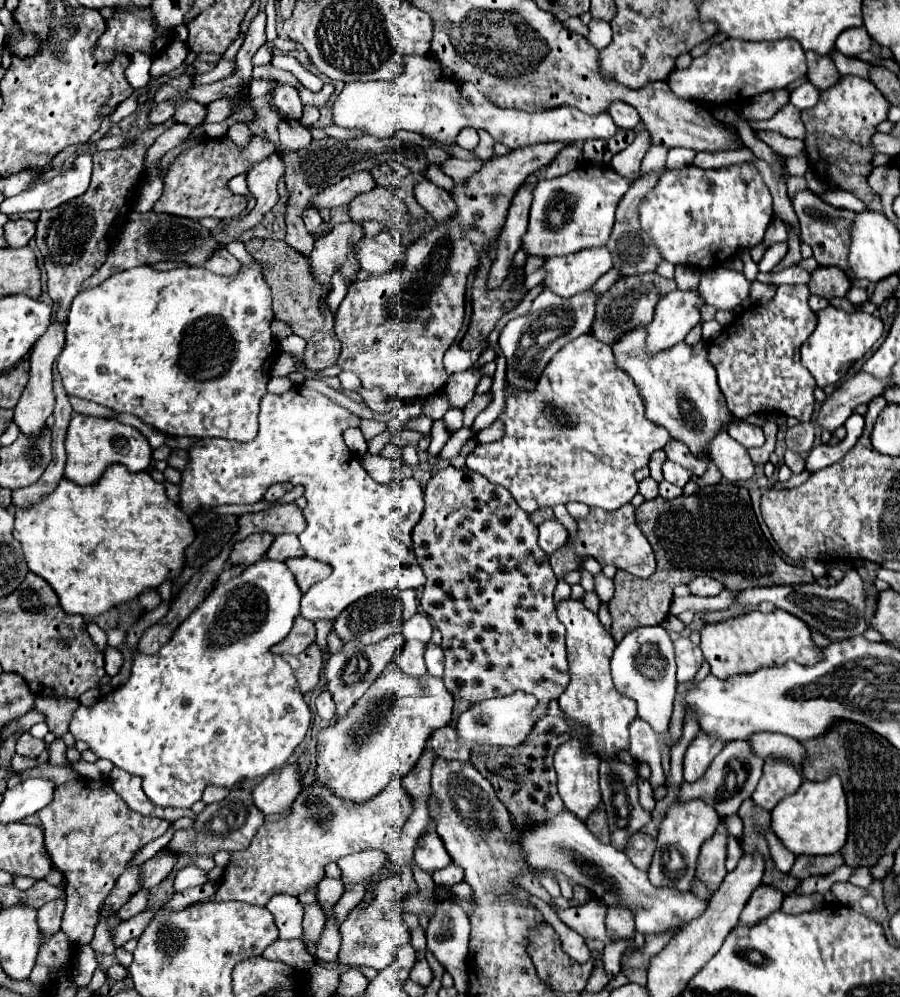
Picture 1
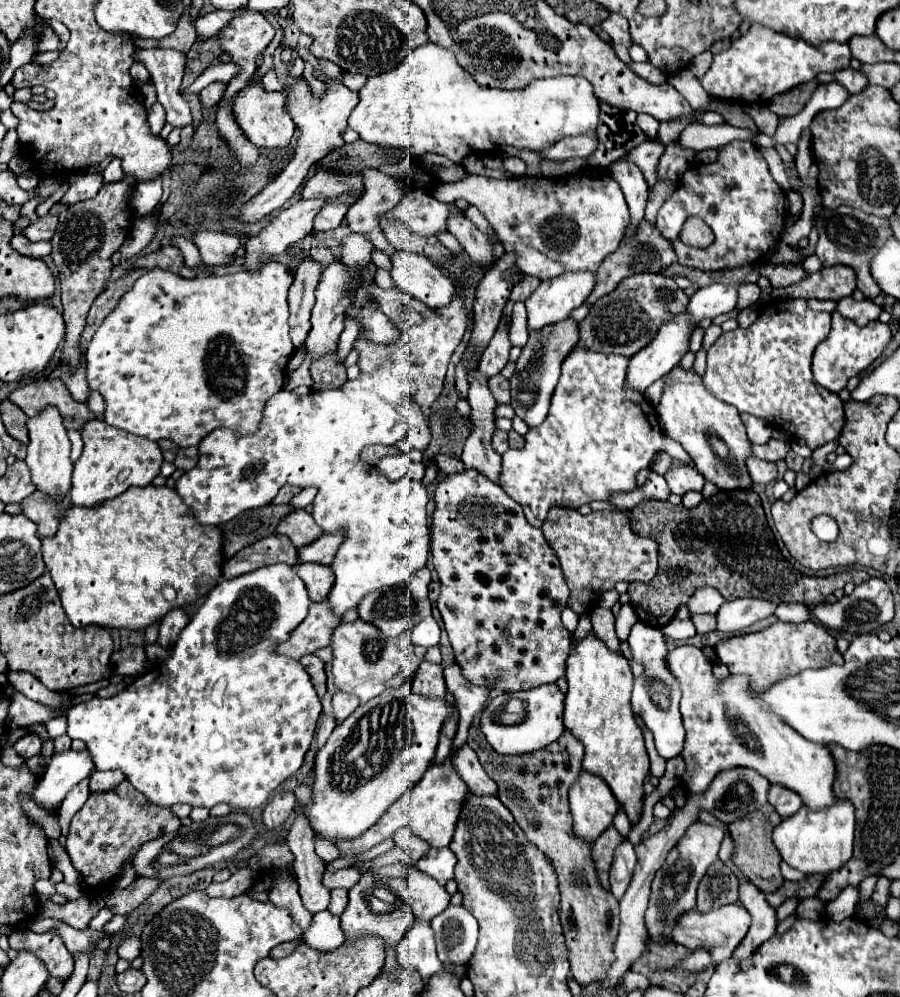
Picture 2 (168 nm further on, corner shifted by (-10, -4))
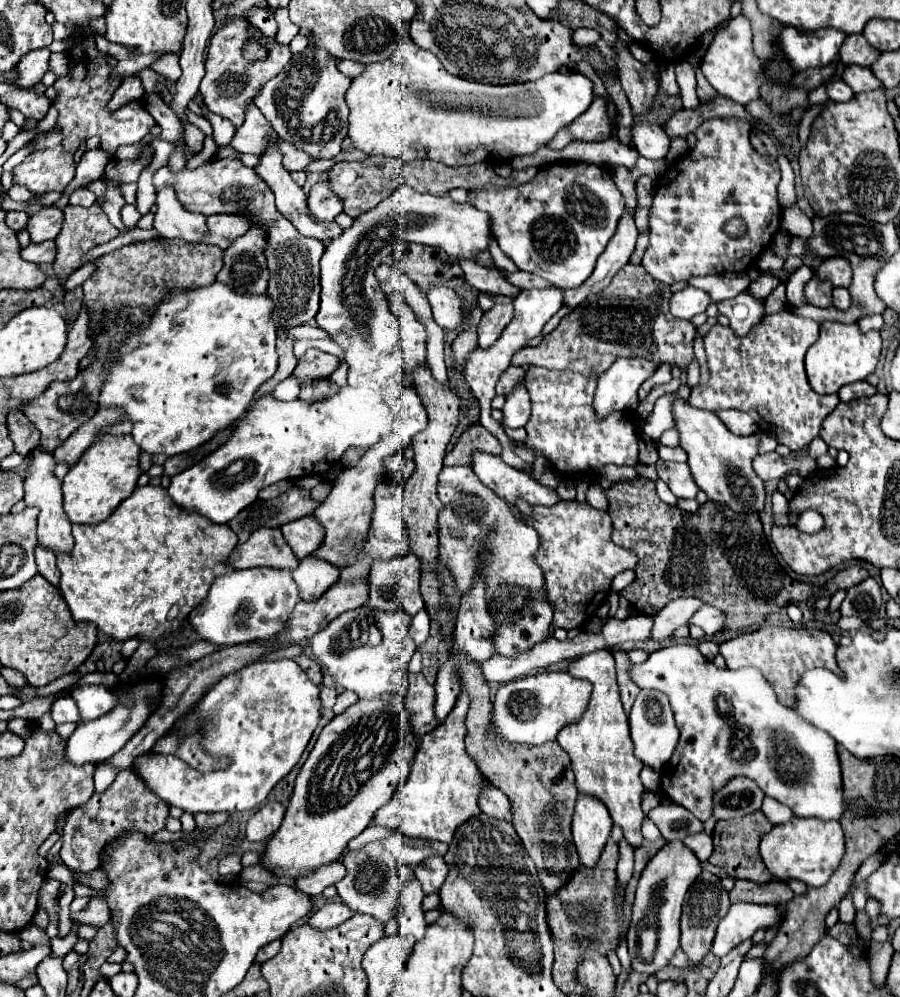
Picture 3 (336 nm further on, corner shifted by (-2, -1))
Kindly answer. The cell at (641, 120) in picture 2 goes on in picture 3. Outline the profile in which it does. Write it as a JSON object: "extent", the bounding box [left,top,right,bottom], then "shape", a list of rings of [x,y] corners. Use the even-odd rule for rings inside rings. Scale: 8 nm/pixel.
{"extent":[631,119,669,159],"shape":[[[641,119],[633,125],[631,133],[633,133],[633,145],[639,151],[639,155],[647,159],[663,159],[667,155],[669,137],[665,135],[661,125]]]}

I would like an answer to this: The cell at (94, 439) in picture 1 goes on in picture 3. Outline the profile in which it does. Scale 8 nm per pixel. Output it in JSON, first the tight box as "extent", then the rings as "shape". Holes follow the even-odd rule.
{"extent":[63,433,143,523],"shape":[[[99,433],[99,439],[79,457],[63,479],[65,513],[71,523],[99,523],[107,519],[111,511],[135,489],[137,479],[143,473],[139,467],[139,455],[141,447],[131,435]]]}

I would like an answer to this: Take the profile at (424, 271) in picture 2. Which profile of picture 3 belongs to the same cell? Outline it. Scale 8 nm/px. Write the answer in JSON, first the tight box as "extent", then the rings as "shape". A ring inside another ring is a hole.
{"extent":[427,285,465,329],"shape":[[[429,285],[427,299],[433,309],[435,323],[443,329],[457,329],[463,323],[465,311],[463,303],[451,287],[445,285]]]}

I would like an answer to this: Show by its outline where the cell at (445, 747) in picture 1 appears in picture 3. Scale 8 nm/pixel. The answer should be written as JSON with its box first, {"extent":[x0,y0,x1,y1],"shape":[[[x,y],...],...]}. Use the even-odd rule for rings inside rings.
{"extent":[479,783,511,821],"shape":[[[487,783],[479,795],[479,809],[491,817],[505,817],[507,821],[511,821],[509,799],[491,783]]]}

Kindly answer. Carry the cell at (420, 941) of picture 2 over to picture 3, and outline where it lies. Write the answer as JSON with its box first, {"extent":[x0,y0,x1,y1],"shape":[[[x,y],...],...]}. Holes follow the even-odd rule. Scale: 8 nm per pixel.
{"extent":[397,879,429,939],"shape":[[[417,879],[411,883],[403,883],[399,905],[397,905],[397,921],[403,937],[413,937],[413,939],[425,937],[429,923],[425,921],[423,897],[425,893]]]}

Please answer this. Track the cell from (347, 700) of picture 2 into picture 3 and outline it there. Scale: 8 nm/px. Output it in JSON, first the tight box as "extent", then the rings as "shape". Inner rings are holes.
{"extent":[333,691,357,715],"shape":[[[343,691],[343,693],[339,693],[339,695],[337,695],[337,703],[335,703],[335,707],[333,707],[335,715],[343,713],[343,711],[345,711],[349,705],[353,705],[355,701],[357,701],[355,693],[351,693],[351,691]]]}

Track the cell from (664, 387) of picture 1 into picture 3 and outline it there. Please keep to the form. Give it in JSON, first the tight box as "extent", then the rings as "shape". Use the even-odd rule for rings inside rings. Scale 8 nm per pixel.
{"extent":[673,399,765,513],"shape":[[[685,399],[673,401],[673,419],[675,429],[679,431],[679,445],[689,455],[689,467],[695,483],[701,491],[707,493],[711,501],[719,501],[731,505],[731,509],[739,513],[757,513],[765,503],[763,481],[755,475],[751,461],[757,455],[757,437],[737,437],[733,435],[713,411],[697,409],[689,405]]]}

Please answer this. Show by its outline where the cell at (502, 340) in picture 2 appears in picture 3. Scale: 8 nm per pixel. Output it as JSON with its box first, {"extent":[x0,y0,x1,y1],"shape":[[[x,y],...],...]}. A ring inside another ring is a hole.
{"extent":[479,305,513,349],"shape":[[[493,305],[479,323],[479,347],[489,349],[513,319],[513,305]]]}

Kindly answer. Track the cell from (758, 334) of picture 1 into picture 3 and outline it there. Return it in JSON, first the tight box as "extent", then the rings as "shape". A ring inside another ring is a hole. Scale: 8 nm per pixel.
{"extent":[689,307,839,453],"shape":[[[791,307],[765,315],[757,325],[751,327],[751,331],[745,337],[735,335],[731,327],[723,327],[721,323],[715,323],[711,331],[705,335],[705,353],[707,353],[707,367],[709,367],[709,381],[699,383],[691,389],[689,403],[697,405],[699,409],[719,411],[719,409],[739,409],[745,413],[751,413],[757,427],[765,433],[775,433],[781,445],[787,445],[793,449],[793,453],[809,447],[809,443],[819,437],[819,429],[823,419],[837,407],[839,397],[837,395],[819,395],[811,389],[803,359],[807,349],[817,341],[819,337],[819,323],[807,317],[797,315]]]}

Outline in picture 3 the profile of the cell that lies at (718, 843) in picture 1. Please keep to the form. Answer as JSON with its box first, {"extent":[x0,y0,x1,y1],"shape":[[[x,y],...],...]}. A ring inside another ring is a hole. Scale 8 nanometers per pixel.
{"extent":[681,871,731,967],"shape":[[[703,871],[687,891],[683,903],[683,917],[681,917],[681,947],[693,961],[691,967],[699,965],[699,961],[707,953],[707,945],[711,945],[711,937],[715,937],[715,925],[727,913],[729,905],[731,905],[729,895],[721,885],[721,877],[717,877],[715,873]]]}

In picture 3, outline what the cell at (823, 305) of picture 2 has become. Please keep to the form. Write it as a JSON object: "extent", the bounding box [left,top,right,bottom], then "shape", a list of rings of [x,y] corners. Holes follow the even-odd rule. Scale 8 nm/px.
{"extent":[786,265,813,307],"shape":[[[803,265],[798,268],[787,281],[786,296],[788,303],[795,307],[801,307],[807,304],[803,294],[805,284],[813,277],[812,268]]]}

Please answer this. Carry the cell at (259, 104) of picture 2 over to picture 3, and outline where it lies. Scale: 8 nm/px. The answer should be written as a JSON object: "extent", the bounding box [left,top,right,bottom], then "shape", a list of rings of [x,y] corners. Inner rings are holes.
{"extent":[255,137,341,241],"shape":[[[273,137],[273,139],[269,139],[269,143],[267,143],[267,149],[259,155],[259,163],[255,165],[255,171],[257,171],[257,175],[271,187],[271,191],[275,193],[275,205],[277,205],[277,209],[279,209],[279,213],[281,215],[285,215],[289,221],[293,221],[293,225],[295,225],[295,229],[299,231],[299,233],[303,233],[303,235],[307,235],[307,237],[315,237],[315,239],[321,239],[321,241],[331,241],[331,239],[335,239],[339,233],[341,233],[341,227],[335,223],[335,221],[331,221],[331,223],[325,223],[325,221],[315,221],[313,217],[309,217],[309,213],[307,213],[307,197],[305,197],[305,193],[301,191],[301,187],[289,177],[289,173],[285,171],[285,167],[281,165],[281,151],[279,151],[279,137]]]}

